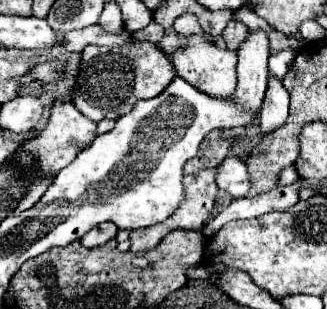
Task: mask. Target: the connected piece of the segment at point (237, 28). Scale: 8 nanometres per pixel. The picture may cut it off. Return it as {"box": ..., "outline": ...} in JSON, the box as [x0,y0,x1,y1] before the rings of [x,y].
{"box":[222,18,248,50],"outline":[[[232,18],[232,20],[228,22],[228,26],[224,28],[222,34],[224,34],[224,38],[226,38],[228,48],[230,48],[230,50],[238,50],[238,46],[244,42],[244,36],[248,36],[248,28],[246,28],[240,20]]]}

